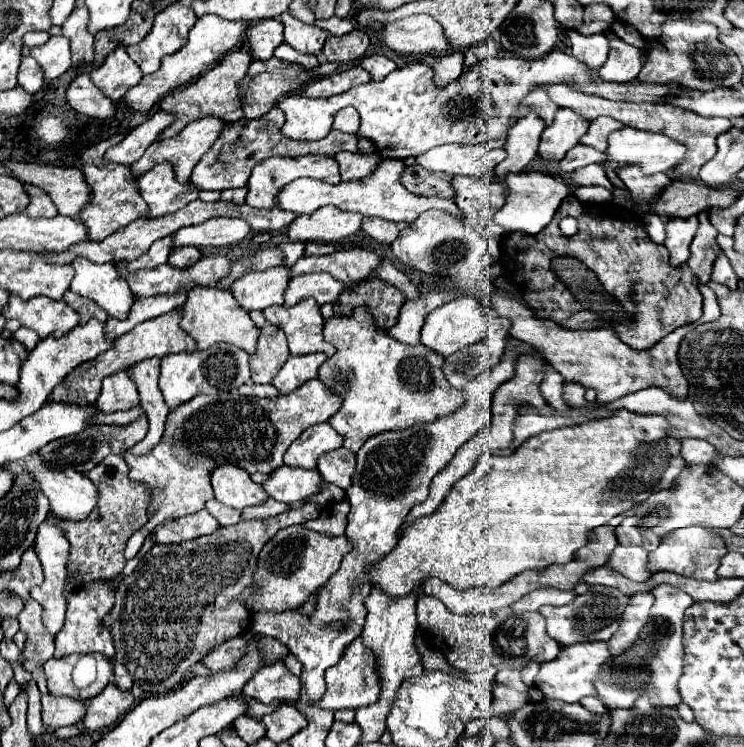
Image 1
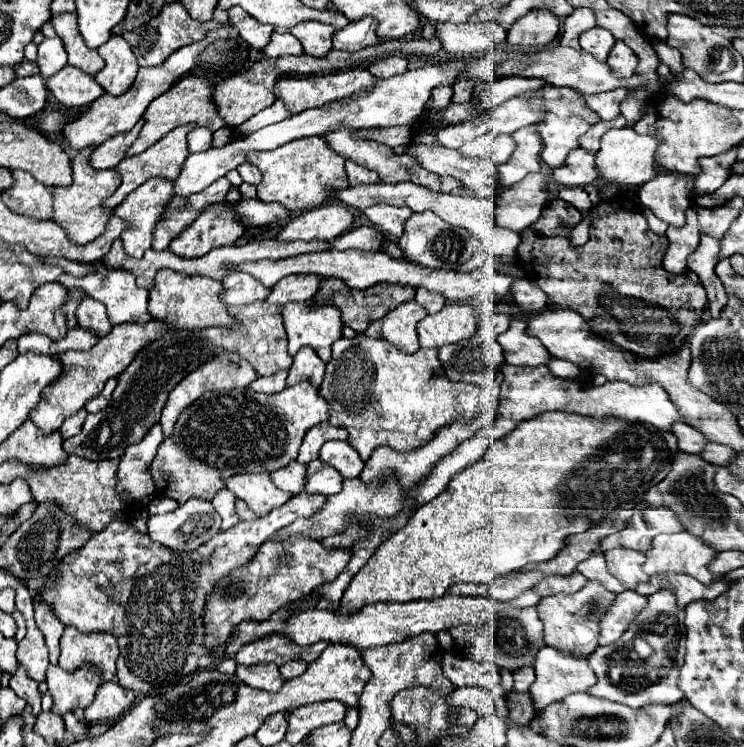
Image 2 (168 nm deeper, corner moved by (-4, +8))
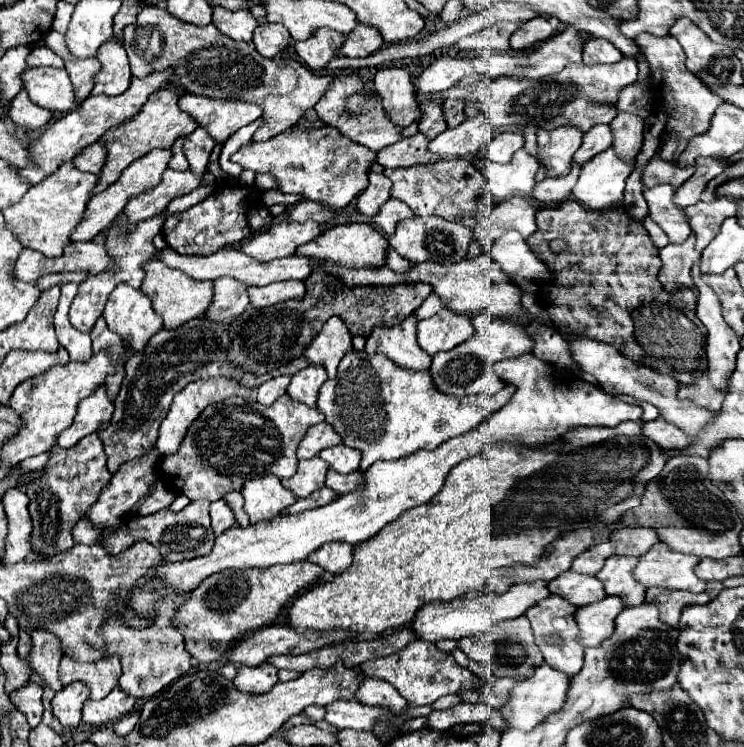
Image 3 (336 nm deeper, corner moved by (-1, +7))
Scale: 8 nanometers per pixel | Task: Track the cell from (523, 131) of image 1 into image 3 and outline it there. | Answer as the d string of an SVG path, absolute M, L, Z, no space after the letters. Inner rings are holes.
M520 149L518 153L514 153L508 165L486 165L484 167L486 189L498 201L504 201L514 195L528 197L536 185L534 177L538 173L538 167L540 163L530 153Z

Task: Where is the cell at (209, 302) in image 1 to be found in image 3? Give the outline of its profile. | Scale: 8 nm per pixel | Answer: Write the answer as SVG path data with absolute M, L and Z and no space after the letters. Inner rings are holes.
M156 259L146 263L144 281L142 281L140 289L142 289L142 293L146 293L146 297L150 297L152 309L164 319L166 329L176 329L178 325L194 319L194 317L200 317L212 301L212 281L198 281L198 279L186 277L182 271L170 269Z

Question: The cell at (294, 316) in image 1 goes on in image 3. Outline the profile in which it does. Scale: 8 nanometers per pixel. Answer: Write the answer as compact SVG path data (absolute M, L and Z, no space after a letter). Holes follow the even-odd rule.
M330 317L318 337L306 347L304 357L314 365L322 365L328 371L328 377L334 379L342 355L350 351L354 351L352 335L348 333L340 317Z

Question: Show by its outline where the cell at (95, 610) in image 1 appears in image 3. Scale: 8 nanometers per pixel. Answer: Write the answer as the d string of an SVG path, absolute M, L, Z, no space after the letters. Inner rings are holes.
M62 657L60 661L60 681L62 685L70 685L74 681L82 681L90 689L90 699L104 699L116 685L122 675L122 665L118 657L102 657L94 663L82 663L70 657Z

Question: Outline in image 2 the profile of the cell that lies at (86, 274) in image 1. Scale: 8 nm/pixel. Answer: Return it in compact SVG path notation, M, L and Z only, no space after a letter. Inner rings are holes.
M95 262L93 268L95 270L85 274L83 278L59 278L59 282L65 288L83 288L89 296L93 296L95 300L103 302L107 306L107 316L109 316L111 324L149 322L151 320L151 314L147 312L149 292L135 284L135 276L131 272L125 272L125 270L119 270L119 268L113 268L115 272L109 272L109 268L105 268L101 262Z

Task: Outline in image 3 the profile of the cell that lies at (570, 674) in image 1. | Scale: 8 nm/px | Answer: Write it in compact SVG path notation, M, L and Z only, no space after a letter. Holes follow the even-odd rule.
M542 663L532 677L522 679L520 683L516 683L516 687L510 691L510 699L508 703L500 709L508 727L514 729L522 729L522 731L530 731L534 729L538 723L542 723L548 715L556 713L558 709L562 709L564 699L566 699L566 691L570 687L570 675L560 673L552 667L548 667L546 663Z

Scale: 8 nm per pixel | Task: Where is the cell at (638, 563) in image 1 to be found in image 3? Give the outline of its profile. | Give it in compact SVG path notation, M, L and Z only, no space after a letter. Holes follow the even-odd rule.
M610 557L606 559L602 571L596 575L604 583L604 591L608 595L622 597L622 601L626 601L626 607L644 603L646 589L632 575L636 563L636 557Z

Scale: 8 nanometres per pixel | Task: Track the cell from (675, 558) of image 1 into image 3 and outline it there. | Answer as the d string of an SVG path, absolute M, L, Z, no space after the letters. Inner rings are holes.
M660 541L646 555L638 557L634 577L646 589L664 587L676 591L682 589L690 593L702 593L706 589L706 583L694 575L694 565L698 561L698 557L676 553Z

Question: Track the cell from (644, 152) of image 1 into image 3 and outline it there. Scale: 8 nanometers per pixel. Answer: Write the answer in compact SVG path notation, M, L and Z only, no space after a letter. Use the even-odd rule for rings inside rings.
M606 149L580 165L578 183L572 189L574 199L590 211L606 211L622 205L624 183L632 167L616 157L614 149Z

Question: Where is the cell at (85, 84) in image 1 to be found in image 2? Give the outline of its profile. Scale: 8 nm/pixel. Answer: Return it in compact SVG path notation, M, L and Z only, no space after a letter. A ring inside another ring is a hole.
M69 64L51 78L47 78L47 88L67 108L89 106L91 102L95 102L99 96L105 94L105 90L95 82L93 76Z

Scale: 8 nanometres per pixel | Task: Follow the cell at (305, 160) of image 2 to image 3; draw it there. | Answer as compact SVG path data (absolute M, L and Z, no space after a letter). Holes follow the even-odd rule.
M324 125L324 129L290 127L264 143L250 141L230 159L244 169L272 173L278 183L276 189L282 193L302 193L310 201L318 201L332 209L342 209L366 187L368 167L374 163L374 155L374 151L350 141L332 125Z

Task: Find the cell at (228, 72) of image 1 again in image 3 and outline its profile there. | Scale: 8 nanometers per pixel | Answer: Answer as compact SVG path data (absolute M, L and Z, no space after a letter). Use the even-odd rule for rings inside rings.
M172 87L166 89L158 89L154 91L146 105L142 105L140 113L134 115L130 121L126 121L126 125L118 125L118 129L110 129L110 133L106 133L106 137L102 137L102 145L106 145L106 165L102 167L102 173L98 175L98 189L94 189L94 195L104 191L108 185L112 185L120 173L136 159L144 157L148 151L152 149L172 149L174 141L178 137L186 137L196 129L196 121L192 121L192 117L184 111L180 111L178 107L178 93Z

